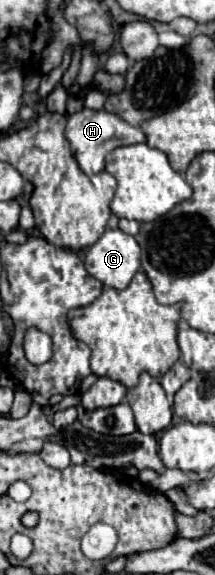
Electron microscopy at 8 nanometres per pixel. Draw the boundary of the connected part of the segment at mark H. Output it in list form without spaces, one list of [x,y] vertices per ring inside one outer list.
[[[81,108],[79,112],[73,112],[73,114],[67,116],[65,138],[69,142],[71,154],[75,154],[79,168],[87,176],[93,176],[93,174],[103,170],[105,156],[111,150],[115,150],[119,146],[127,146],[127,144],[145,142],[145,134],[141,132],[141,128],[135,128],[135,126],[127,124],[125,120],[119,120],[115,114],[109,114],[105,110],[91,110],[91,108]]]

